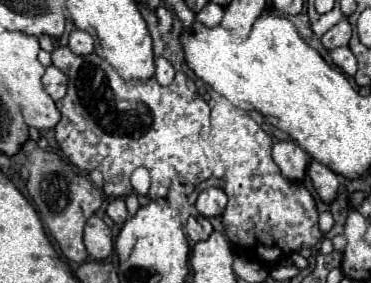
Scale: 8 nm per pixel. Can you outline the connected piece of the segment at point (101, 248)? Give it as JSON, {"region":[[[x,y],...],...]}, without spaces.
{"region":[[[91,216],[85,224],[85,248],[93,260],[105,260],[113,252],[113,234],[99,216]]]}

